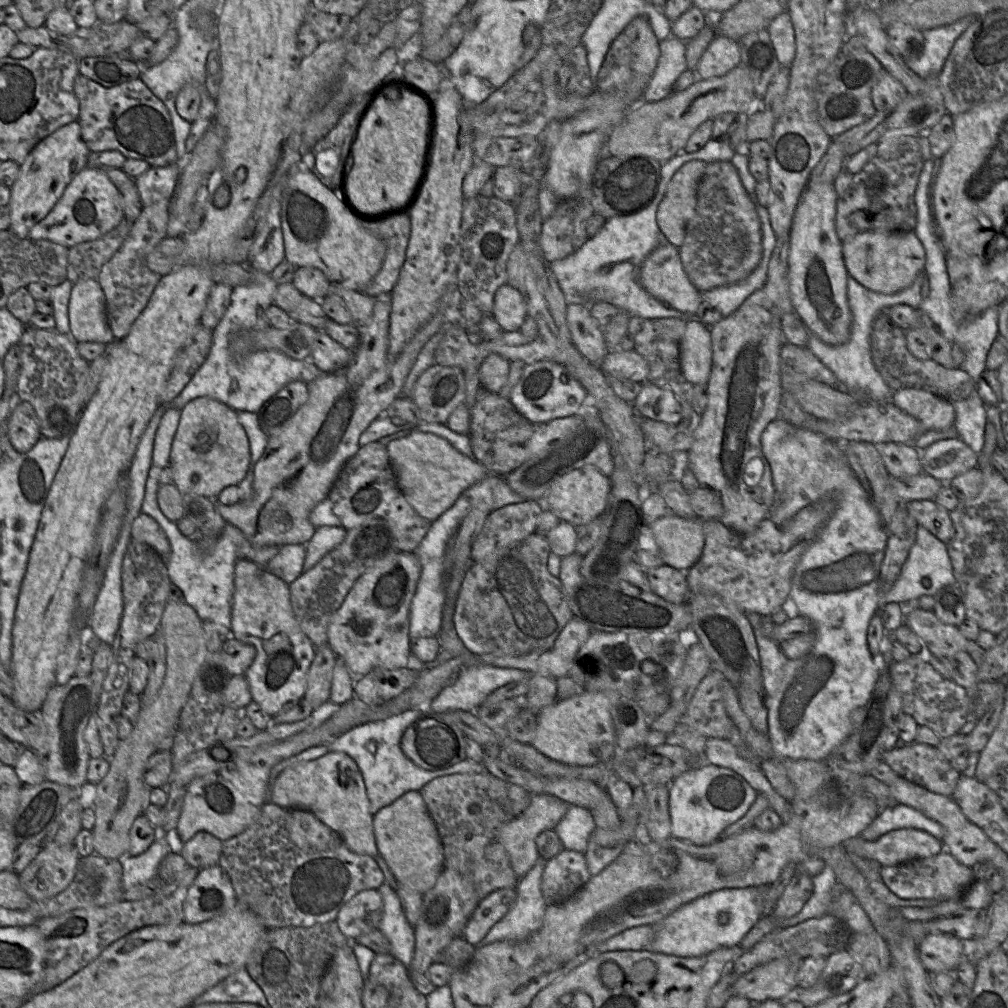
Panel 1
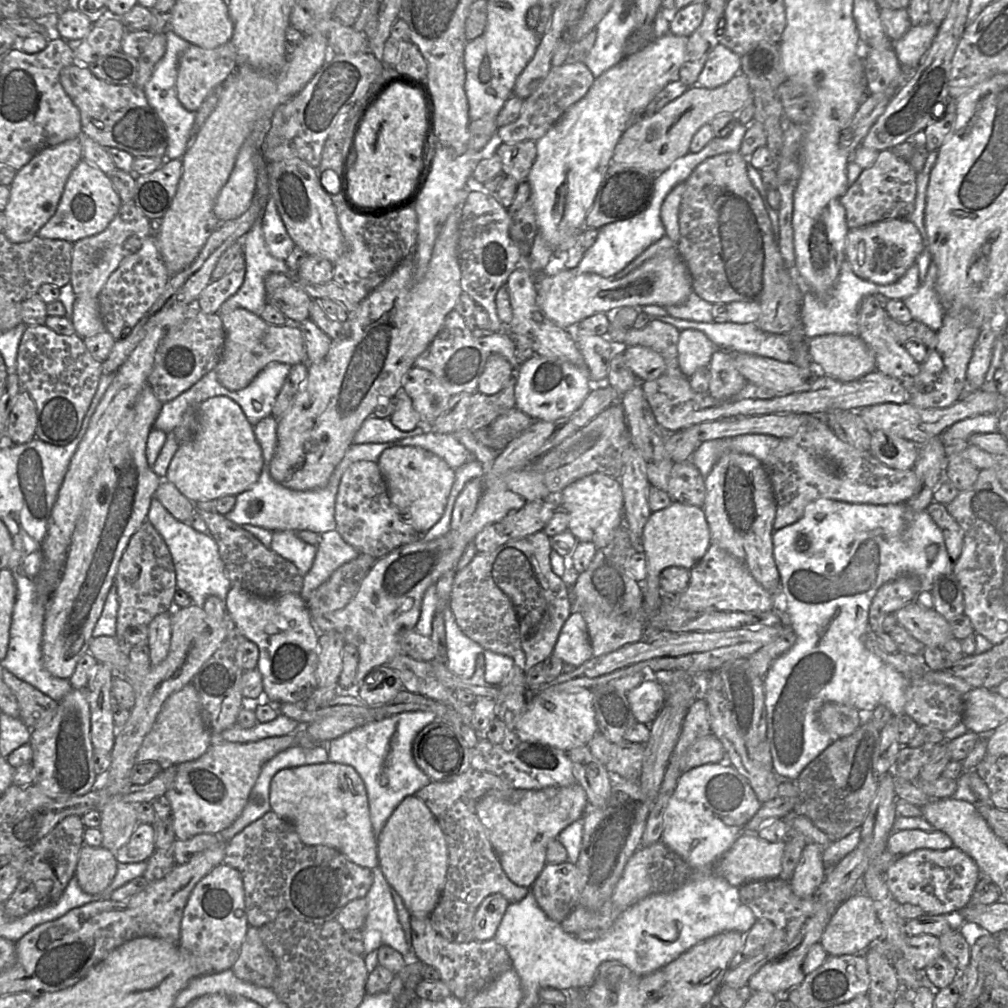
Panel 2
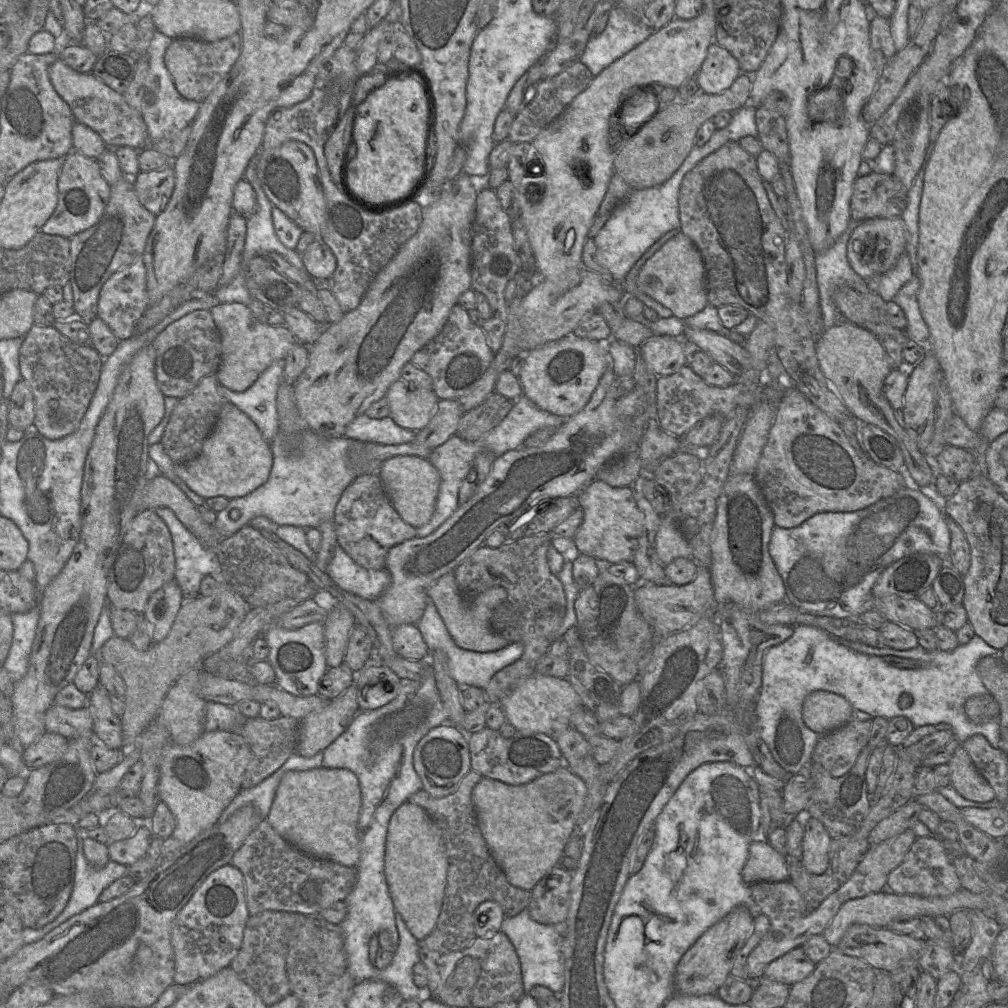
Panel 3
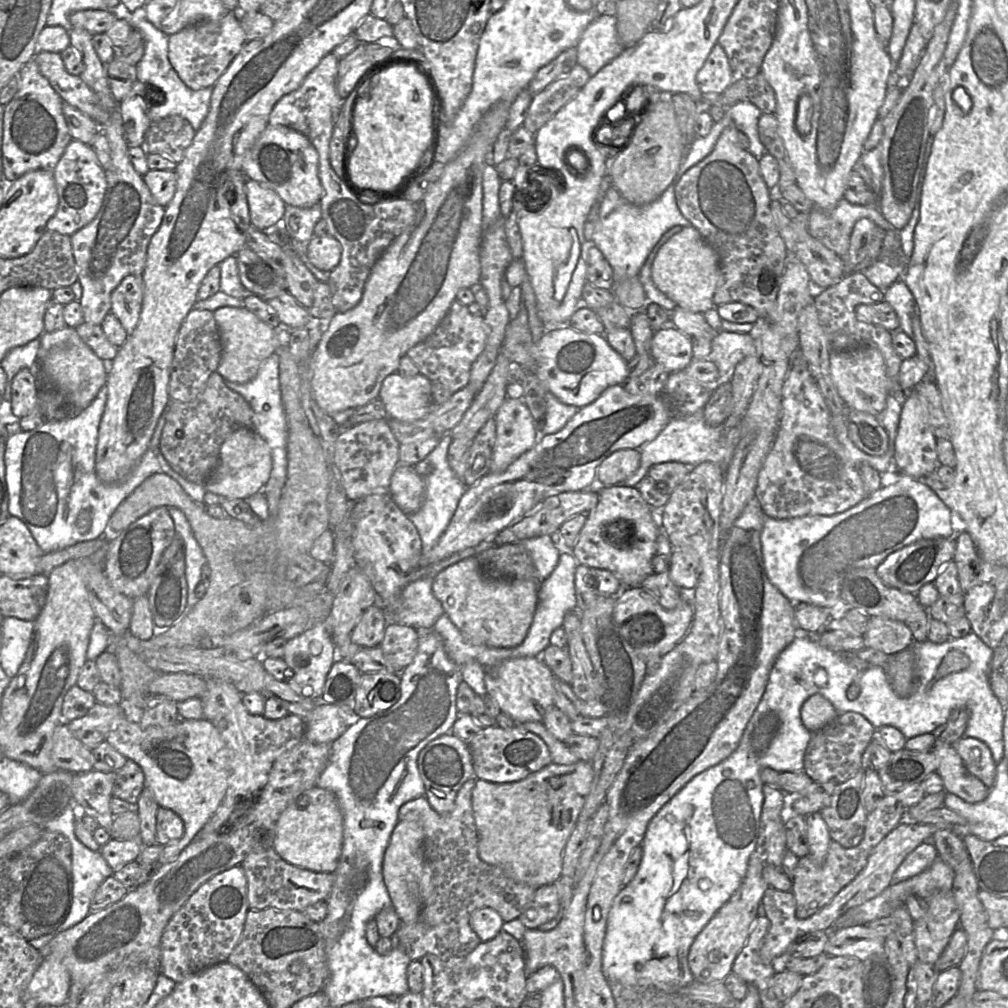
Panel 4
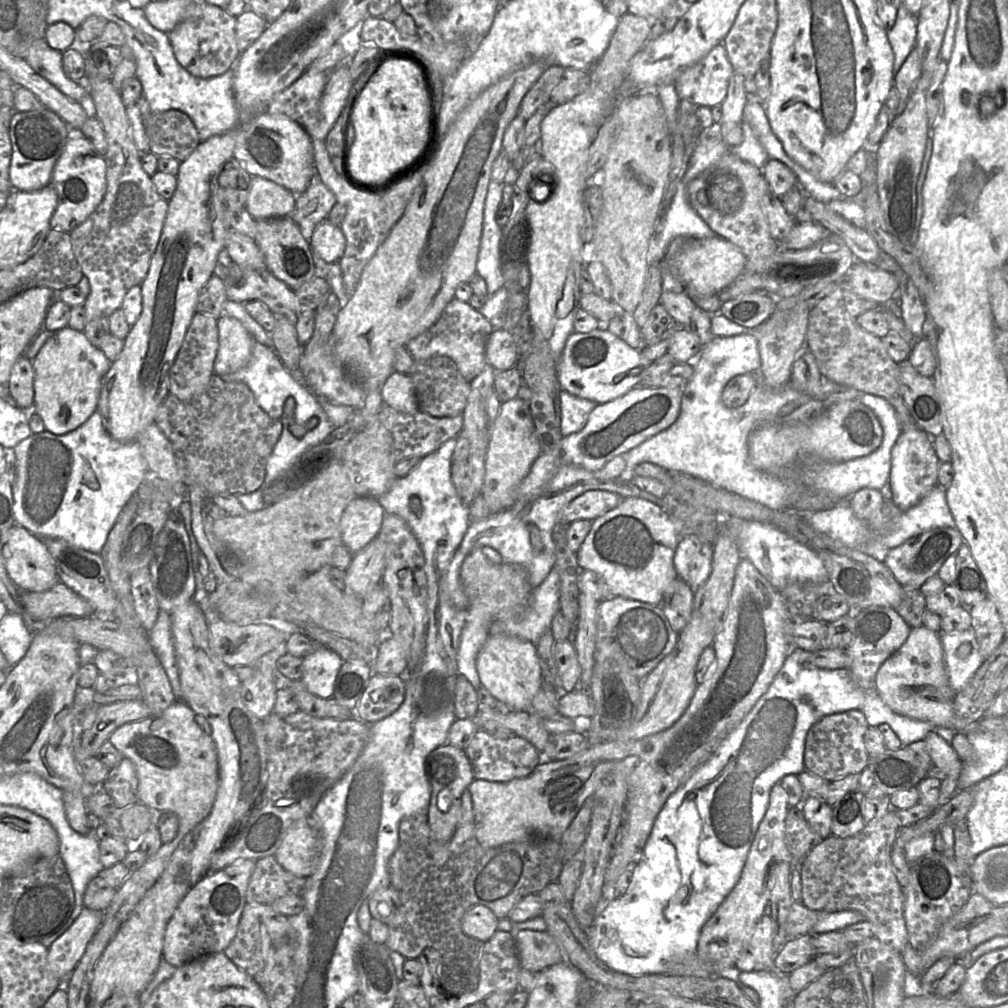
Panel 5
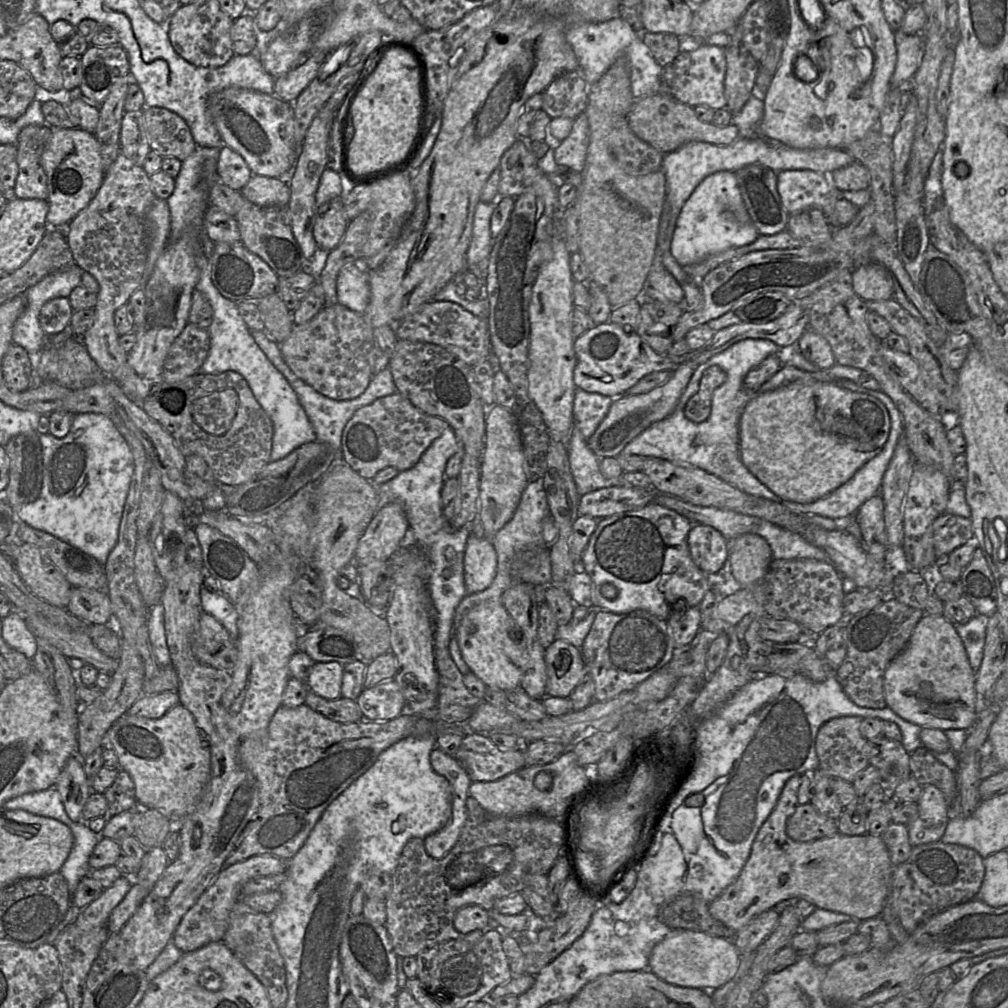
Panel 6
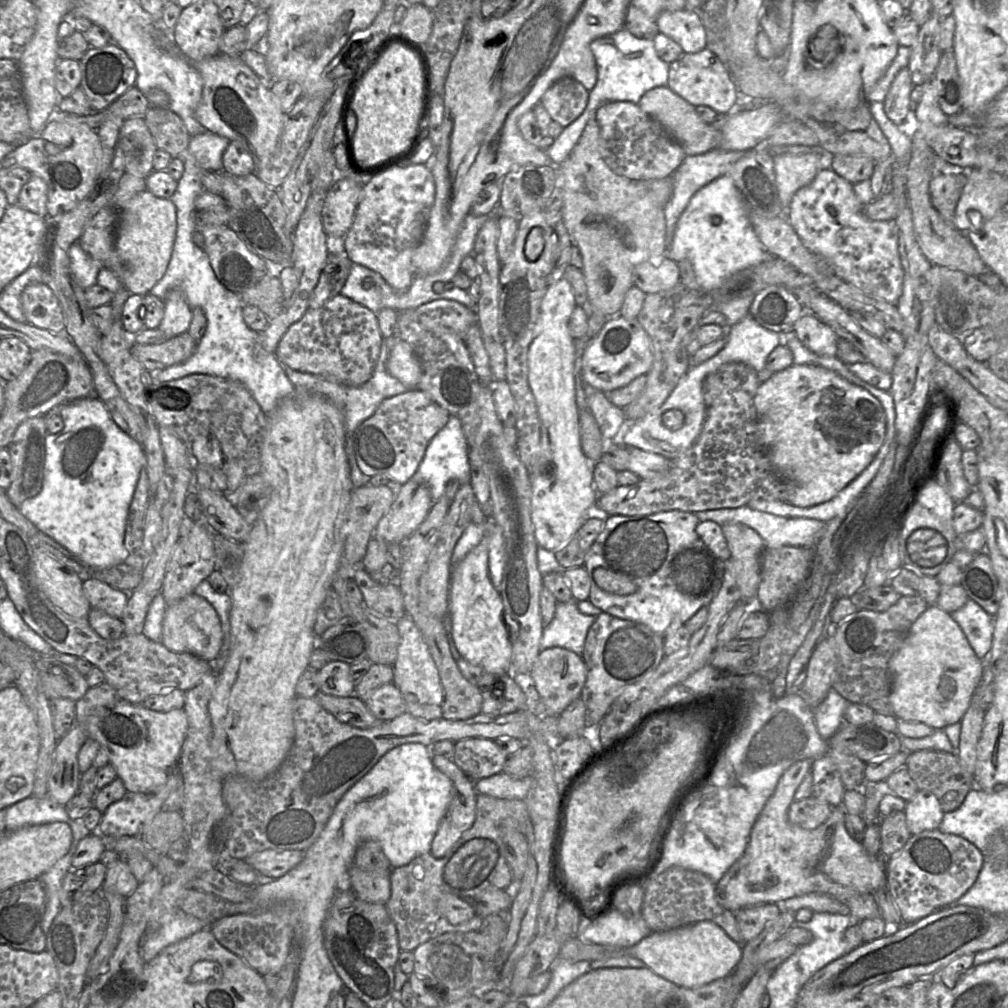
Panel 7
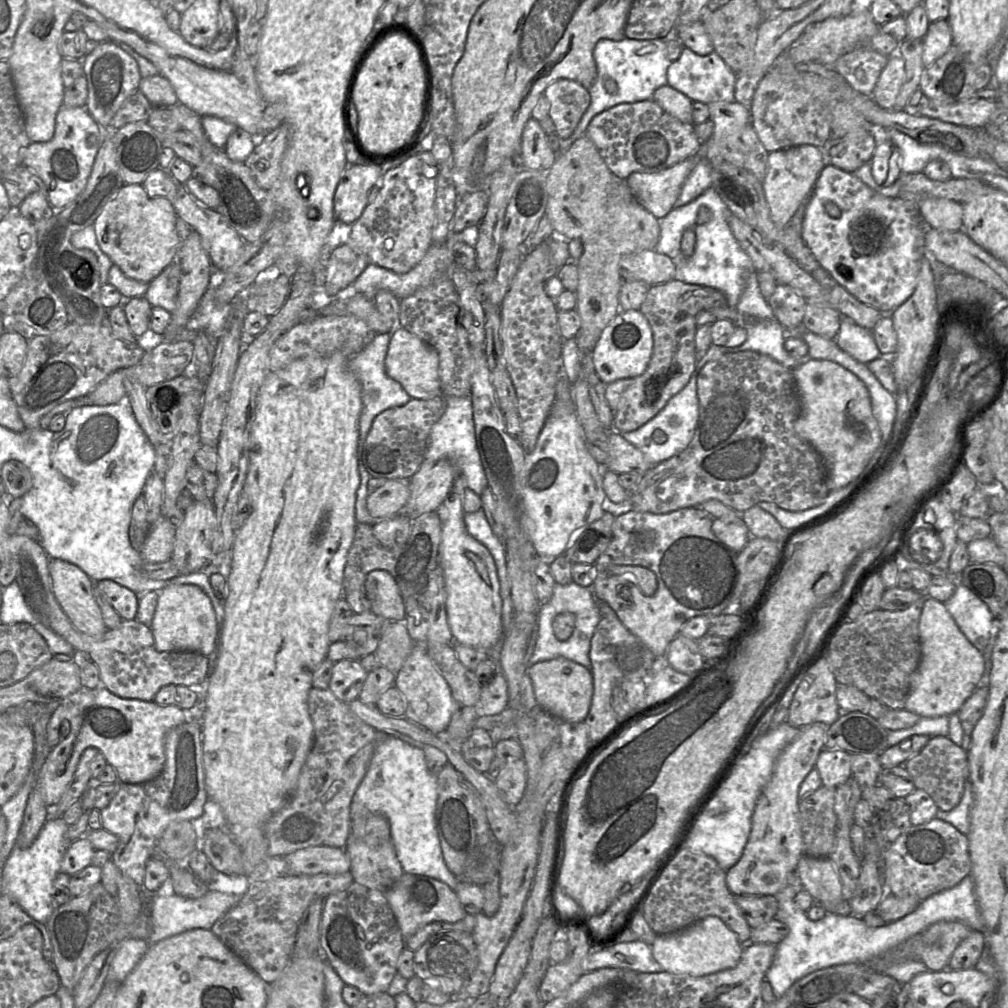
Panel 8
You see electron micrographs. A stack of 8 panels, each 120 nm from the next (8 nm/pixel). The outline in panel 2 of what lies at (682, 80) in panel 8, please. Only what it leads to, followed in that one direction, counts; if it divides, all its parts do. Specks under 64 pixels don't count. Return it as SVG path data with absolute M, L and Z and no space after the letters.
M718 43L709 54L697 84L714 89L729 82L741 71L741 57Z

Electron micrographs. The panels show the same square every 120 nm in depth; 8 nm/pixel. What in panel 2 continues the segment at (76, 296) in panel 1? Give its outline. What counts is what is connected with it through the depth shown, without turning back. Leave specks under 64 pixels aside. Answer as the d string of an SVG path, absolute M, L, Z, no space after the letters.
M77 296L71 315L75 333L82 338L106 331L98 306L98 298Z

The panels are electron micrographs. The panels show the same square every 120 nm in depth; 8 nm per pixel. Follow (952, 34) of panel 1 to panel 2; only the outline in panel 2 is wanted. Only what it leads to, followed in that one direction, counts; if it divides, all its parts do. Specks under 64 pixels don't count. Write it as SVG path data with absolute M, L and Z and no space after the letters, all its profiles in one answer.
M924 22L912 25L899 40L892 41L893 49L904 69L914 70L929 50L938 33L939 24Z

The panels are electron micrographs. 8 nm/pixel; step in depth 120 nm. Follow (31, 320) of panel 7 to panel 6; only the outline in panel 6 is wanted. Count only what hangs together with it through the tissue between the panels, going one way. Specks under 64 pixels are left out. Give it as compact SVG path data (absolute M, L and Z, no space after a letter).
M67 297L53 298L40 310L40 326L47 336L61 333L69 327L73 312Z

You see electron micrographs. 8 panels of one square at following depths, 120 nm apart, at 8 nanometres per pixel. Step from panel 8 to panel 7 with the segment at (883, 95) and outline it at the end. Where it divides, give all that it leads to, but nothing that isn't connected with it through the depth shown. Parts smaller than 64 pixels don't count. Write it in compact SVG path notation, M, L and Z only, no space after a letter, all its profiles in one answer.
M905 67L896 75L882 102L885 114L897 126L904 122L909 111L909 96L913 86L911 73Z

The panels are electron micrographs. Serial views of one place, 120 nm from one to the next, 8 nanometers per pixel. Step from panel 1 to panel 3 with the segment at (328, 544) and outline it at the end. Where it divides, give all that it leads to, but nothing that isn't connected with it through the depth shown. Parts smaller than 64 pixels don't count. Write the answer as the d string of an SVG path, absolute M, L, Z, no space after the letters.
M339 544L325 572L339 590L370 601L375 601L382 595L391 582L386 569L360 566Z

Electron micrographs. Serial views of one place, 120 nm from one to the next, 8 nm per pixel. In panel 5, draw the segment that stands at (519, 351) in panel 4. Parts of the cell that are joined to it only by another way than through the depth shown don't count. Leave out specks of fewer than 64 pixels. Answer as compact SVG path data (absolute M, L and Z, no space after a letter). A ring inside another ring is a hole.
M494 329L488 338L485 355L487 363L495 371L503 371L518 364L518 349L511 333ZM595 329L589 333L573 332L556 360L556 374L561 390L602 404L623 396L639 385L642 373L651 363L642 358L640 348L632 348L609 330Z

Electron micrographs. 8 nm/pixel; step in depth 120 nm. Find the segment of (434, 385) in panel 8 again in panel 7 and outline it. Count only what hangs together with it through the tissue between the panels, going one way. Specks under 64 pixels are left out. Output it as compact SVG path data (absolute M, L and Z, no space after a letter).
M390 337L385 341L389 341L389 356L386 362L387 371L395 378L397 378L407 390L415 390L421 379L421 365L413 351L413 348L399 337Z

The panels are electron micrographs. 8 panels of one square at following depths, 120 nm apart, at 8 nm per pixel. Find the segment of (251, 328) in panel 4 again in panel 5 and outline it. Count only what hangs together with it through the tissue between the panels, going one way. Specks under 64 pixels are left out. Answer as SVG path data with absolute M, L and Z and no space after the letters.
M222 314L217 318L218 349L213 372L221 376L244 367L250 357L254 338L234 317Z

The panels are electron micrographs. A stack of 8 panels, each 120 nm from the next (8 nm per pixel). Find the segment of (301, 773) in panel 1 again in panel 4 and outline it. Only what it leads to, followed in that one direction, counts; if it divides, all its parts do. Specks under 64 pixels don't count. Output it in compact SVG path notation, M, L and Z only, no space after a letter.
M317 785L298 796L280 815L273 848L286 862L315 872L333 873L342 852L344 821L336 796Z

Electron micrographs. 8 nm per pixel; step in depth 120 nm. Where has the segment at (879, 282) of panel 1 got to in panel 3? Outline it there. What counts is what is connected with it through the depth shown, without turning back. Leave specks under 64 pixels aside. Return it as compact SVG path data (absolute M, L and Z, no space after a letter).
M901 217L874 218L863 221L854 229L847 243L847 258L851 268L865 280L889 271L895 266L899 257L906 253L908 235L908 228Z

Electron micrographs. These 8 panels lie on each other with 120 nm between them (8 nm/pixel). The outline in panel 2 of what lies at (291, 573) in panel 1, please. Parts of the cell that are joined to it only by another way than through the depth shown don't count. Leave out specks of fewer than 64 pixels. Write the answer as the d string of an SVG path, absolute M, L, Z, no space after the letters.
M274 531L271 549L294 563L302 576L311 569L317 553L317 545L306 543L295 531Z

